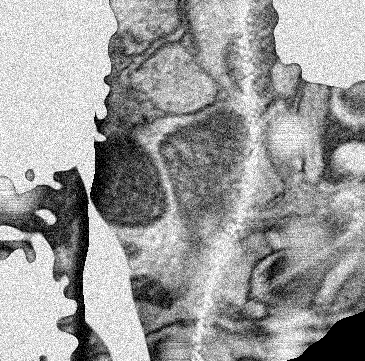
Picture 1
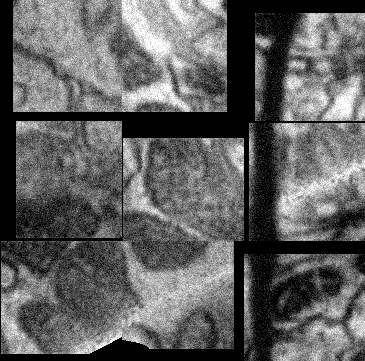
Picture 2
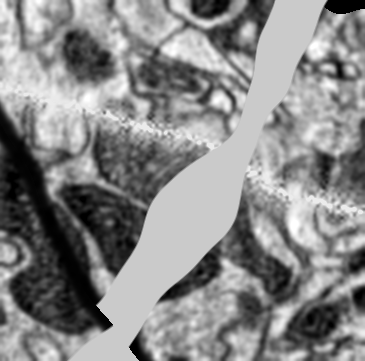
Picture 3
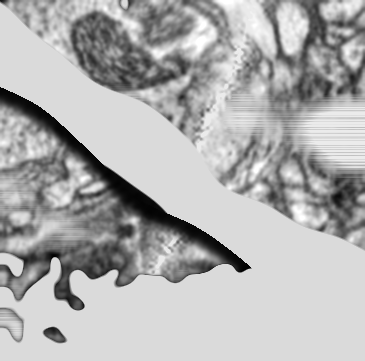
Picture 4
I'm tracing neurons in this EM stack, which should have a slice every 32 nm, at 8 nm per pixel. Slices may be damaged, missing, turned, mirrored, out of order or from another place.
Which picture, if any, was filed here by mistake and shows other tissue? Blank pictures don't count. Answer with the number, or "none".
none

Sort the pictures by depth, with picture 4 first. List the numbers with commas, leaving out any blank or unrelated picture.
4, 1, 2, 3

